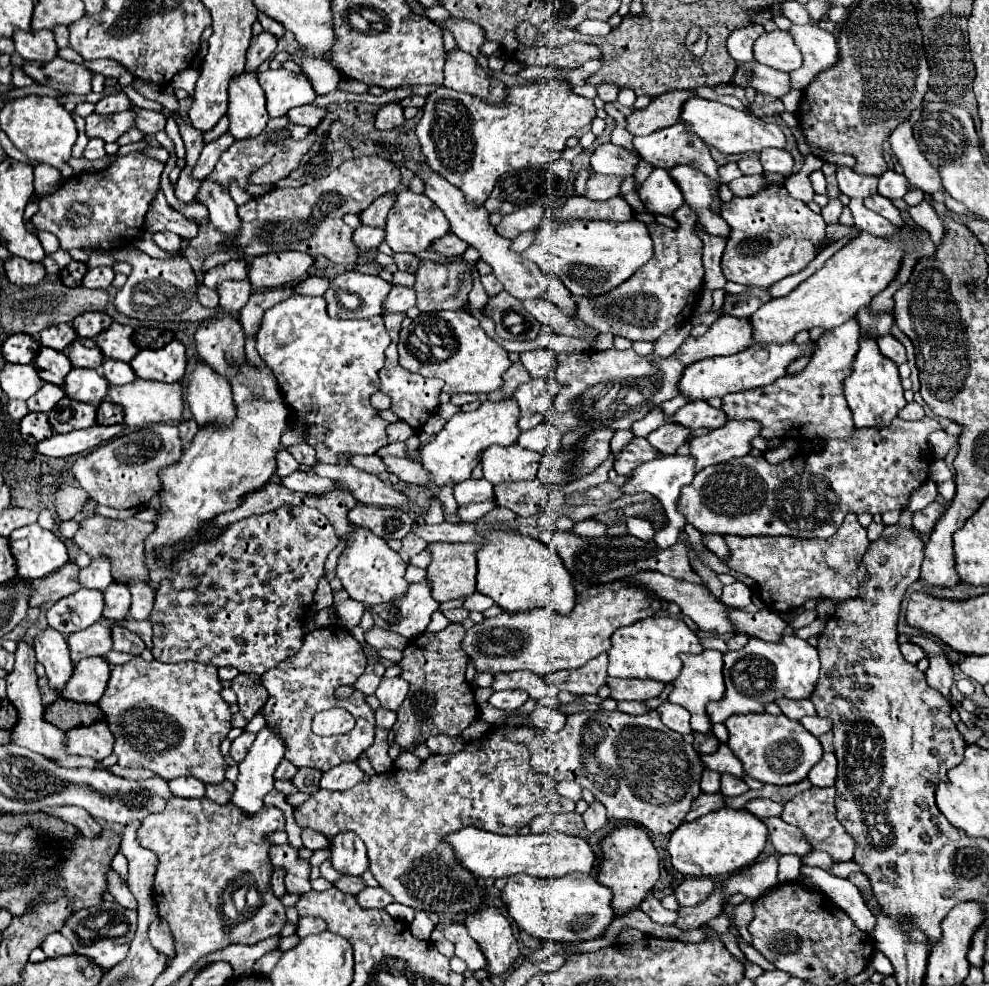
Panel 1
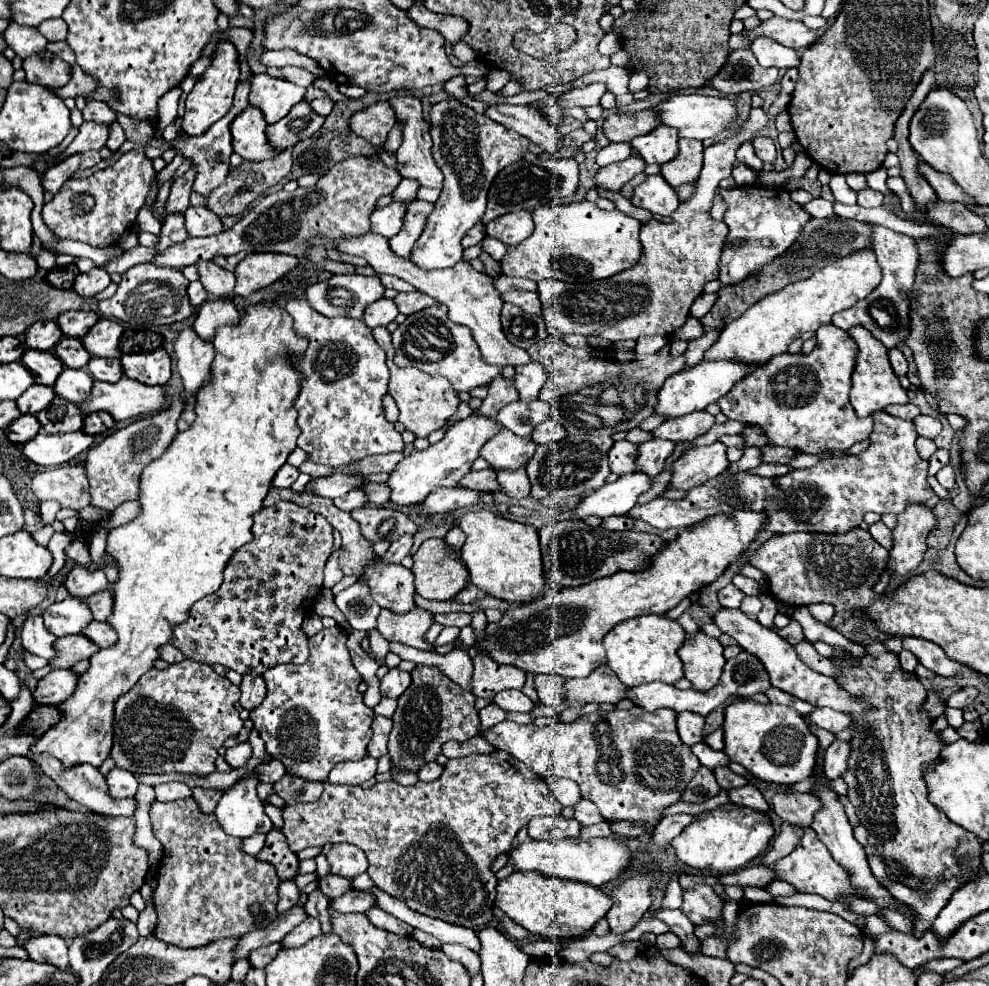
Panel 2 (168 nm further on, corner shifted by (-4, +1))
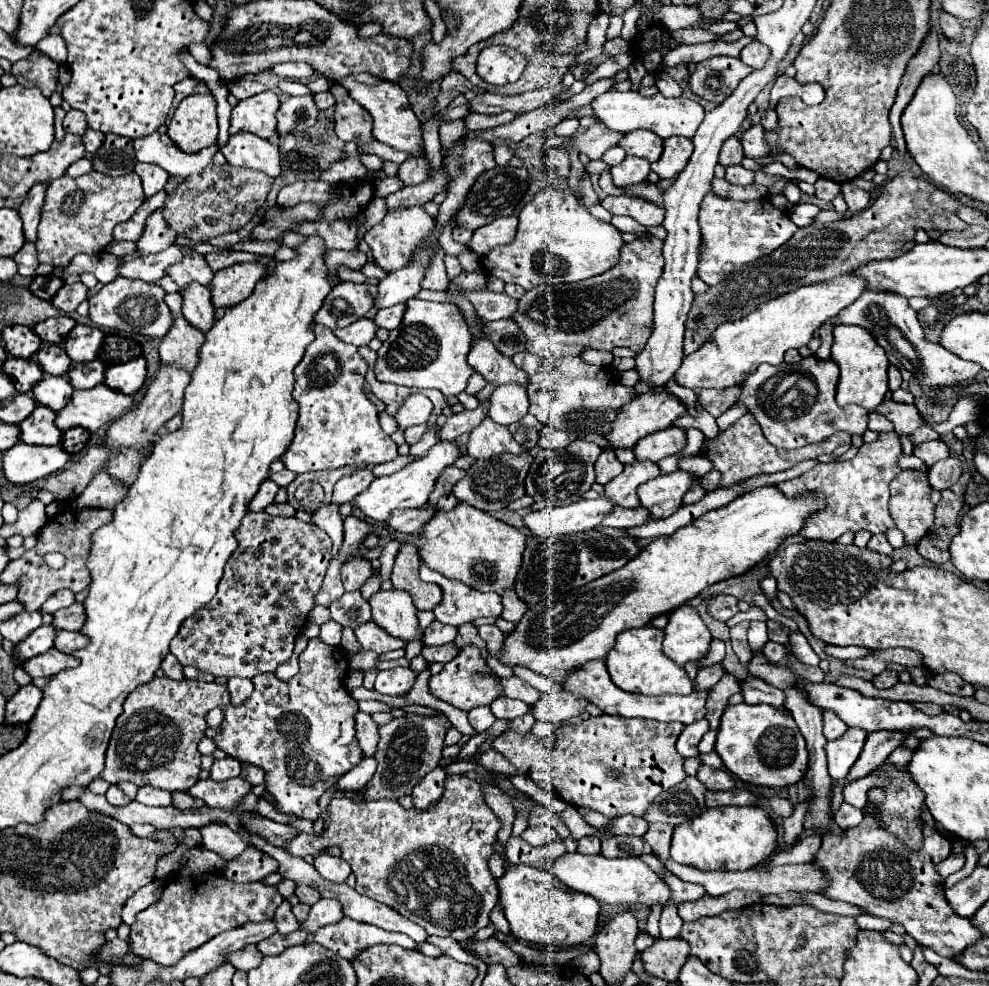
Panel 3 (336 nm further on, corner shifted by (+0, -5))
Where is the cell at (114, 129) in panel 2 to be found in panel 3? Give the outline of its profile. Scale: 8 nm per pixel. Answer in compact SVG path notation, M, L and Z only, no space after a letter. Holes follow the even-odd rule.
M86 130L86 134L82 136L82 144L86 148L86 152L94 152L102 146L102 140L104 140L104 134L98 134L98 130Z

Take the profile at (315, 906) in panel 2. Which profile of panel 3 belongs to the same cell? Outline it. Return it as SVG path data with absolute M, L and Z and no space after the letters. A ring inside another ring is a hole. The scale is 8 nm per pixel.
M342 918L336 924L324 926L314 934L314 942L330 948L334 954L354 962L358 954L374 944L398 944L408 950L417 950L418 944L404 934L392 934L378 930L370 924L360 924L350 918Z

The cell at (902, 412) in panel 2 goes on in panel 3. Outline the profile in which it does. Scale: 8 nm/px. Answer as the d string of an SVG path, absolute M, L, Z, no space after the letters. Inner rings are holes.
M872 412L872 414L870 414L870 422L868 422L868 430L872 430L872 432L890 432L892 426L890 426L890 422L886 420L886 416Z

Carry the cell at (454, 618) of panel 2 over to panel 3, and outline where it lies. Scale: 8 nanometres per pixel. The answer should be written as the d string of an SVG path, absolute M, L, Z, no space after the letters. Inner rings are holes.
M434 620L426 630L424 630L424 644L428 646L438 646L438 644L448 644L456 638L456 630L454 626L446 626L440 624L438 620Z

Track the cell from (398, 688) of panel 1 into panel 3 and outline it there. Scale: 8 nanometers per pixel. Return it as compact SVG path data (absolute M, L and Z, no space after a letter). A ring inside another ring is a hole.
M390 668L390 670L378 672L374 690L380 694L386 694L386 696L402 696L412 688L414 682L416 682L416 674L412 670Z

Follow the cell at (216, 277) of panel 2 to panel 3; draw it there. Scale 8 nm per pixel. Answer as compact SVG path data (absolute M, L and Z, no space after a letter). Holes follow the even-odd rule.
M182 246L184 258L180 262L168 266L166 276L170 276L180 288L188 286L190 282L202 282L204 286L208 286L214 272L210 270L210 266L206 266L204 256L200 256L194 248L188 254L186 254L186 250L190 250L190 246Z

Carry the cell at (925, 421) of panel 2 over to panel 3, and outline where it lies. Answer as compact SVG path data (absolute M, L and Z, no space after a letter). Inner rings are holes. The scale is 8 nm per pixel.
M888 400L888 402L882 402L874 412L886 416L894 424L894 432L898 432L900 436L908 436L924 424L914 404L898 404L894 400Z

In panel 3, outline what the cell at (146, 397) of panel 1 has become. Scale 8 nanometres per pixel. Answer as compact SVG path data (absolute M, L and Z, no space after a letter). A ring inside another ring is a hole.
M104 384L90 390L74 390L70 402L60 412L56 412L54 424L62 432L74 426L96 432L126 414L132 404L132 396L118 394L118 390L110 390Z

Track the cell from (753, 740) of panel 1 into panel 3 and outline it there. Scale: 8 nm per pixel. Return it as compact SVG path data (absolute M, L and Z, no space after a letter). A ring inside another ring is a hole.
M738 704L728 706L722 714L716 752L724 762L724 768L738 776L742 782L786 788L804 778L808 770L806 742L786 708L774 708L768 704Z

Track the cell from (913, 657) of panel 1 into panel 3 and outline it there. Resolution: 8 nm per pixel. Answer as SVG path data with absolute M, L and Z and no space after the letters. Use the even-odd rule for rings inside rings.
M884 670L882 674L874 676L874 680L872 680L872 684L874 684L876 688L880 688L880 690L892 688L896 682L898 682L898 672L894 672L894 670Z

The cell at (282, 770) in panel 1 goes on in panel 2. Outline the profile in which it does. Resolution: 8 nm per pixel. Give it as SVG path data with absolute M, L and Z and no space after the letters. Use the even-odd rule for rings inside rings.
M270 760L266 766L258 768L258 780L260 782L276 784L284 774L286 774L286 768L284 768L284 764L278 764L278 760Z

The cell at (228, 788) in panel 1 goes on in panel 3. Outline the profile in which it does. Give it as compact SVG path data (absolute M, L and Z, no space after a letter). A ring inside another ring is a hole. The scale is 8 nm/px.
M174 792L172 794L172 804L176 808L202 808L204 806L204 802L198 802L196 798L188 796L186 792Z

